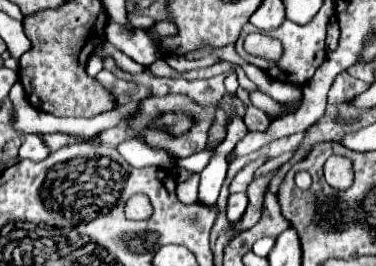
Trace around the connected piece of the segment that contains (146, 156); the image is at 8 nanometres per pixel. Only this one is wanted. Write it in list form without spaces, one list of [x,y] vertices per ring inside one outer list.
[[[130,138],[122,144],[116,146],[116,150],[124,156],[124,160],[136,168],[142,168],[142,166],[172,166],[172,160],[174,156],[168,156],[168,152],[154,152],[152,148],[148,148],[144,142],[136,140],[136,138]]]

